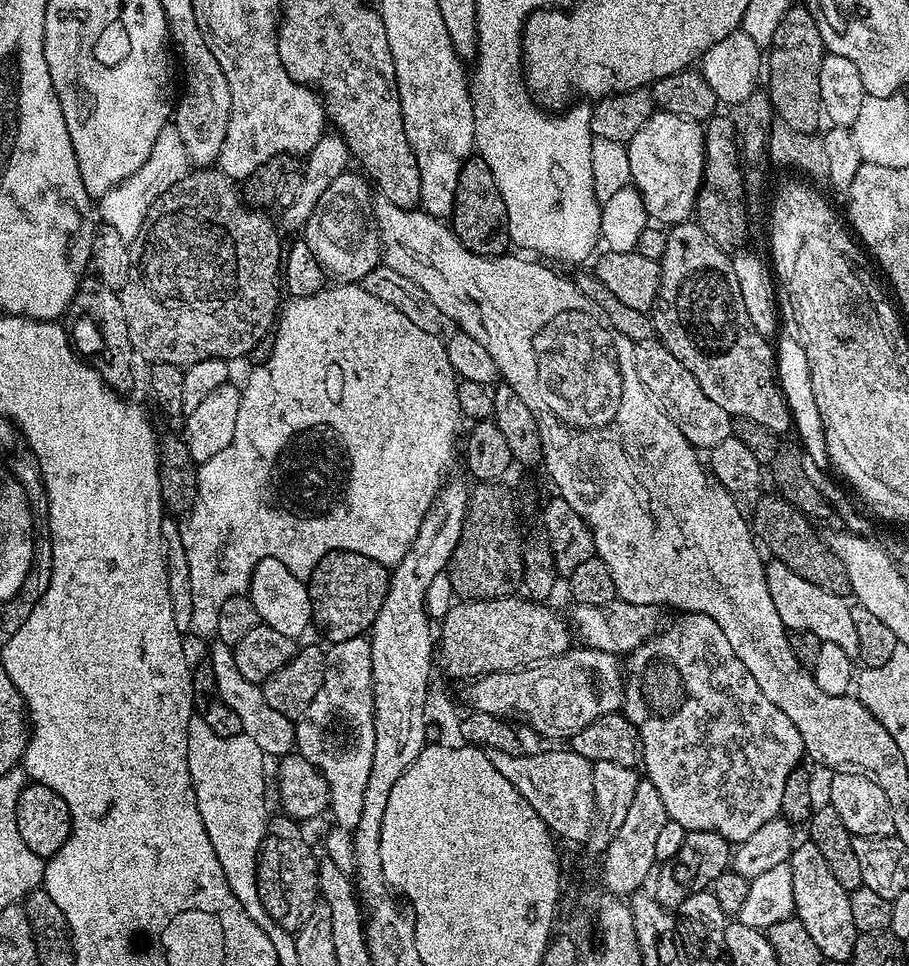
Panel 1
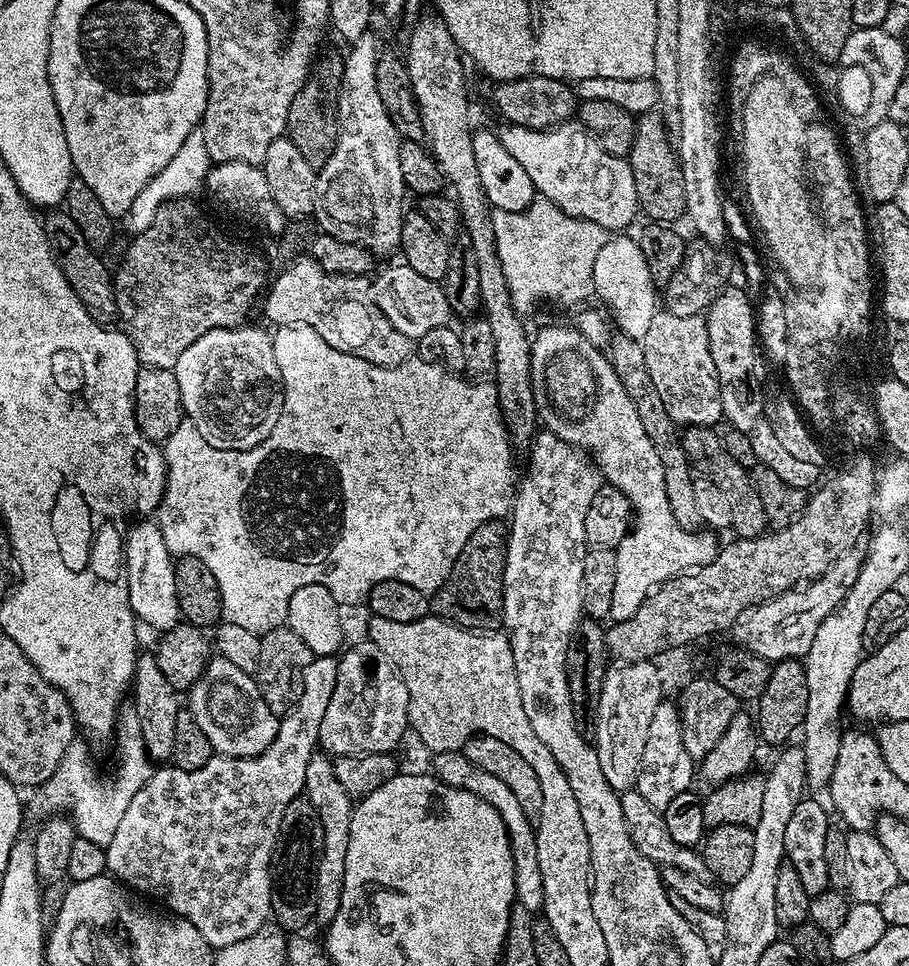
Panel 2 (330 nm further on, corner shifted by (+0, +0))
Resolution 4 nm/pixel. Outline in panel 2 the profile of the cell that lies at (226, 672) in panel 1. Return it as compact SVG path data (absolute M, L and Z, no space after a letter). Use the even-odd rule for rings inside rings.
M144 518L125 533L125 544L122 564L125 573L125 584L130 598L131 610L144 625L150 626L157 633L171 631L181 621L177 602L175 561L171 556L165 540L162 538L159 525L151 519Z

